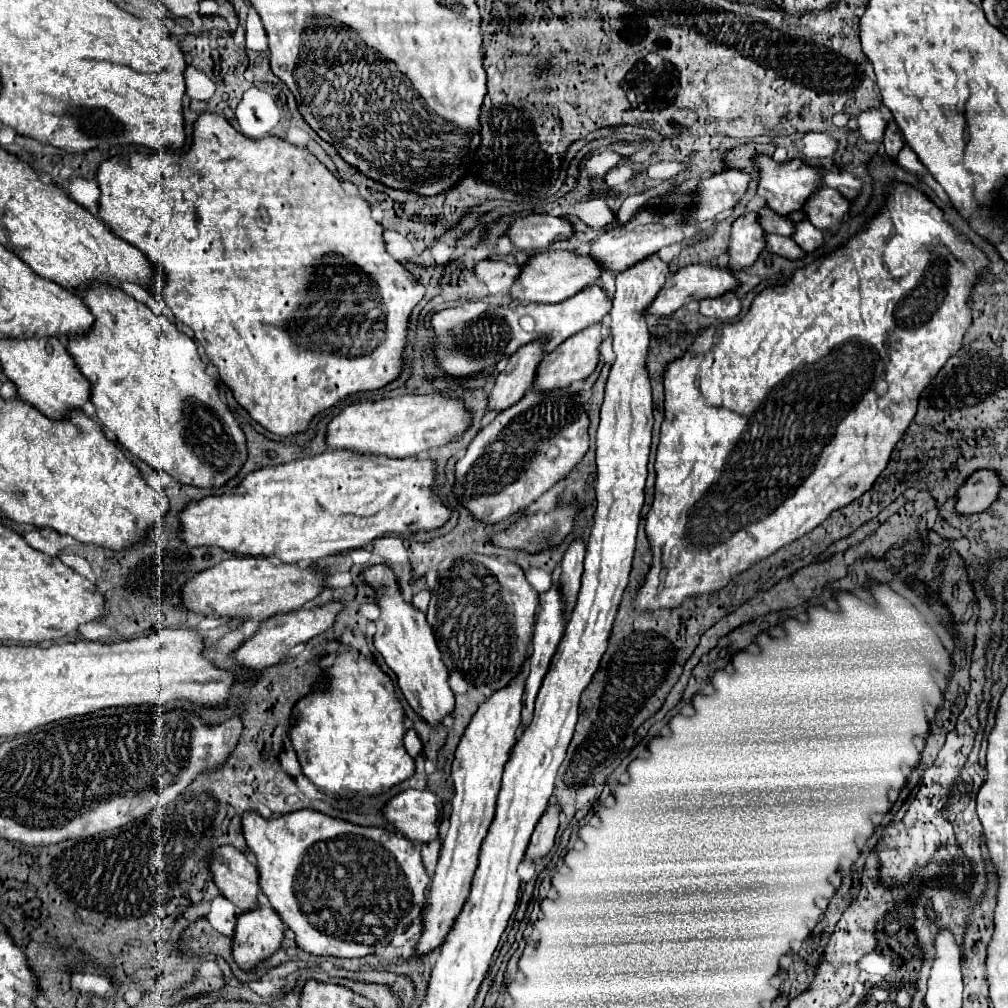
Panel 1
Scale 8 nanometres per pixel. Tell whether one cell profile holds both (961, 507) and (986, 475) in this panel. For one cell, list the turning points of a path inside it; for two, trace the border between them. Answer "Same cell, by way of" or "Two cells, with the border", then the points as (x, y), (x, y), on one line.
Same cell, by way of (984, 488)

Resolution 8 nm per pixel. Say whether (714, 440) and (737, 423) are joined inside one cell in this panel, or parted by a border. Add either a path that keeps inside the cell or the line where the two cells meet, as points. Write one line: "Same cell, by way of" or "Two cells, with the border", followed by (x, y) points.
Same cell, by way of (726, 434)

